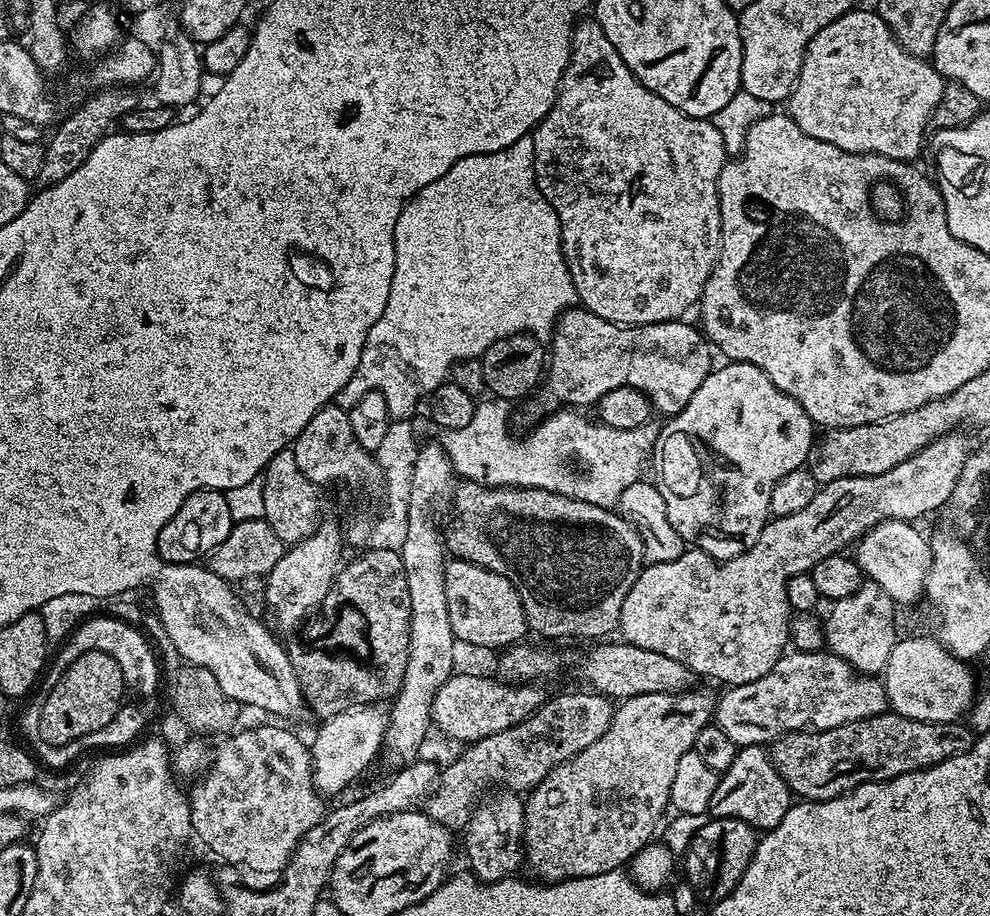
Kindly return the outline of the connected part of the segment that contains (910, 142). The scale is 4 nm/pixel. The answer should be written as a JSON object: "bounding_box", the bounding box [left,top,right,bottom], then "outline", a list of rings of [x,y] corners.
{"bounding_box":[786,10,945,162],"outline":[[[853,10],[842,14],[842,18],[830,22],[830,26],[826,26],[822,30],[818,30],[818,34],[814,34],[814,38],[806,50],[806,58],[802,62],[802,70],[798,74],[798,82],[786,101],[786,107],[788,107],[786,112],[803,132],[810,134],[810,138],[818,138],[822,142],[830,142],[847,152],[873,152],[875,156],[885,156],[886,158],[912,162],[915,161],[915,156],[919,154],[920,147],[924,144],[924,131],[929,131],[932,112],[942,98],[942,90],[945,83],[944,77],[932,67],[927,59],[910,55],[896,41],[890,26],[886,26],[886,22],[880,17],[879,12],[875,10],[869,10],[869,12]]]}

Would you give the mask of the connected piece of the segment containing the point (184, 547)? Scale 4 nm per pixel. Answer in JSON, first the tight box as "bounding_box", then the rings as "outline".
{"bounding_box":[156,488,234,564],"outline":[[[199,488],[178,506],[178,514],[162,526],[156,549],[169,564],[191,564],[205,559],[219,544],[226,542],[234,521],[230,516],[225,493],[219,488]]]}

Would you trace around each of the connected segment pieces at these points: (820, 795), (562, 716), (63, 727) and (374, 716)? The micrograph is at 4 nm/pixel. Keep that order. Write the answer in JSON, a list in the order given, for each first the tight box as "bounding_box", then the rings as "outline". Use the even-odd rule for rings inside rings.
[{"bounding_box":[769,710,974,800],"outline":[[[885,710],[878,716],[862,718],[854,722],[846,722],[842,726],[788,732],[769,745],[769,756],[788,788],[800,798],[813,800],[829,800],[850,792],[860,784],[898,778],[907,772],[917,772],[923,768],[934,766],[938,762],[946,762],[946,758],[954,758],[966,750],[970,750],[974,732],[967,723],[926,722],[899,716],[898,713]]]},{"bounding_box":[426,690,614,830],"outline":[[[583,690],[584,692],[564,692],[561,696],[545,699],[544,703],[526,717],[522,722],[502,730],[498,734],[490,734],[481,740],[473,740],[467,745],[468,748],[453,764],[448,764],[438,776],[438,783],[432,789],[427,801],[426,811],[428,817],[453,830],[460,830],[471,820],[473,809],[477,807],[480,799],[480,787],[487,780],[500,780],[504,776],[505,789],[516,794],[524,794],[536,787],[558,766],[562,766],[567,760],[573,760],[579,752],[586,750],[588,746],[598,742],[602,734],[612,722],[614,704],[607,696],[598,692]]]},{"bounding_box":[22,650,126,747],"outline":[[[86,650],[86,654],[74,658],[51,686],[43,686],[41,693],[31,697],[32,705],[25,710],[22,724],[35,738],[54,747],[73,743],[91,731],[102,729],[126,700],[122,670],[118,662],[114,662],[110,654],[102,654],[102,650]]]},{"bounding_box":[310,703,388,798],"outline":[[[379,703],[359,704],[356,708],[347,708],[345,712],[339,712],[327,717],[324,724],[316,732],[316,741],[311,741],[310,755],[312,757],[312,782],[316,786],[317,792],[325,797],[331,798],[339,794],[343,788],[348,788],[368,767],[372,764],[372,759],[376,754],[380,754],[384,745],[384,731],[388,729],[387,711],[380,709]]]}]

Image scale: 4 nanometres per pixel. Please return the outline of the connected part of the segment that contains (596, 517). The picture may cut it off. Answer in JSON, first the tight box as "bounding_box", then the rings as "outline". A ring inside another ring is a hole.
{"bounding_box":[442,480,646,640],"outline":[[[464,480],[457,483],[454,489],[454,495],[452,498],[451,507],[456,508],[456,521],[452,525],[443,529],[442,535],[447,551],[451,553],[453,557],[469,560],[472,564],[477,564],[480,568],[488,568],[491,572],[496,572],[499,576],[506,577],[507,580],[511,580],[513,584],[518,586],[520,596],[524,599],[524,609],[528,615],[528,623],[533,633],[537,632],[540,636],[549,636],[552,640],[560,640],[563,636],[600,636],[596,638],[608,638],[611,632],[615,633],[620,627],[620,619],[622,618],[622,604],[626,602],[626,594],[630,594],[630,586],[634,586],[634,582],[640,577],[640,572],[646,567],[646,561],[644,558],[644,547],[642,546],[642,538],[634,530],[634,526],[630,526],[630,522],[626,522],[621,516],[619,511],[603,508],[602,506],[594,506],[590,502],[578,502],[574,498],[566,498],[562,494],[554,494],[550,490],[542,490],[541,488],[490,488],[487,484],[478,484],[474,480]]]}

